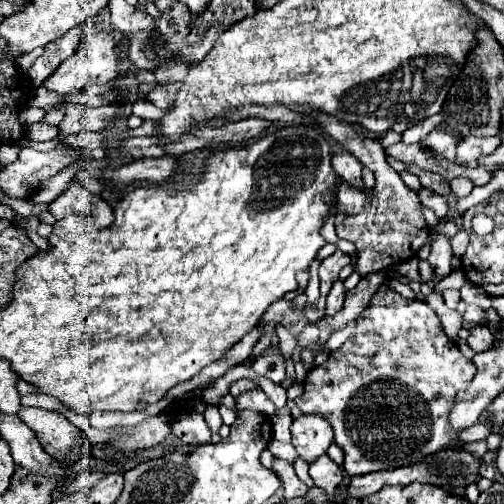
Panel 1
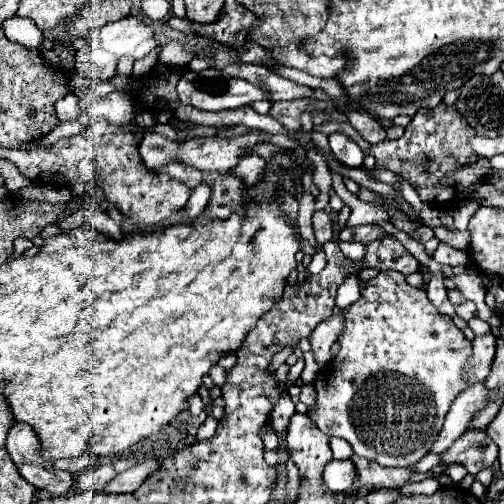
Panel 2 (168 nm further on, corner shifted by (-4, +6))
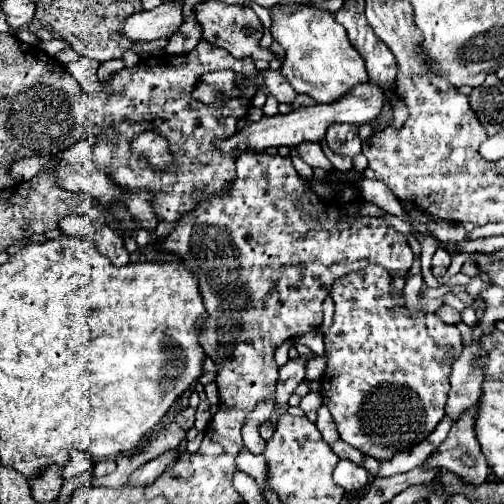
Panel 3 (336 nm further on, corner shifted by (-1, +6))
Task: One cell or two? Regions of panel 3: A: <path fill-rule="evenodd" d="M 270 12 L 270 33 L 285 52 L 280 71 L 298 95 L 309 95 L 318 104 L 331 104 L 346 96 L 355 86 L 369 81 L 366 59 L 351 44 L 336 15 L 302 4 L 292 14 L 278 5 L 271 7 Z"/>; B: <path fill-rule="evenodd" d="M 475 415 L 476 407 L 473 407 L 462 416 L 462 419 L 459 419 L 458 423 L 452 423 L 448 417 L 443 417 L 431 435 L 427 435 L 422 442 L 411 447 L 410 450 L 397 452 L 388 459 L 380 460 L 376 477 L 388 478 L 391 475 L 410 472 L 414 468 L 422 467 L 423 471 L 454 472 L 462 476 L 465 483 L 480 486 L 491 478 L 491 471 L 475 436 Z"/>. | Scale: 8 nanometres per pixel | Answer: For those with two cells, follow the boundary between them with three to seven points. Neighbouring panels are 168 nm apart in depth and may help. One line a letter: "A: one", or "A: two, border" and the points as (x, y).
A: one
B: two, border (452, 423), (446, 437), (423, 461), (422, 466)

